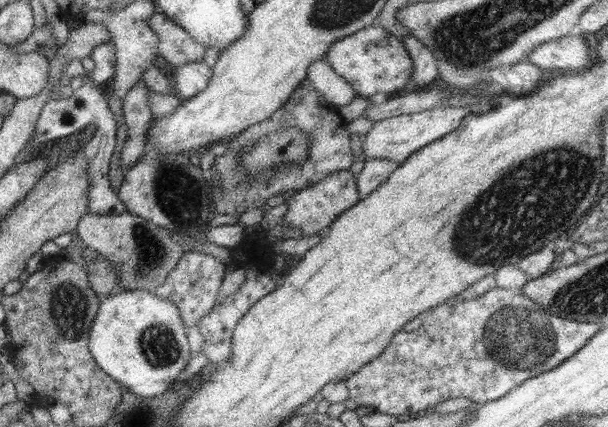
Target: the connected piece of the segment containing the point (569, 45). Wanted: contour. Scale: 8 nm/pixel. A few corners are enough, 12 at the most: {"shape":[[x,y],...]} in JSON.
{"shape":[[569,34],[532,48],[542,70],[580,71],[592,64],[584,38]]}

